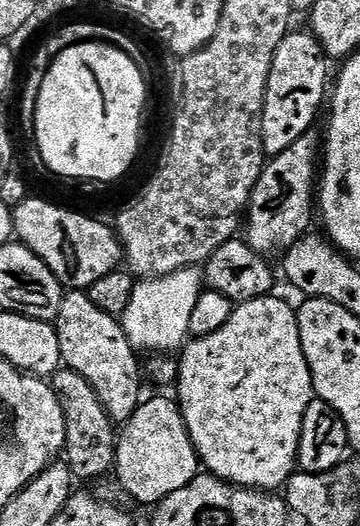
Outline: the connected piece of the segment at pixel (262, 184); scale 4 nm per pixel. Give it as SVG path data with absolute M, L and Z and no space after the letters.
M319 133L303 134L286 152L275 155L265 165L258 184L252 190L246 211L246 240L254 252L265 256L279 255L295 244L314 222L314 195L318 190L318 163L322 158Z

